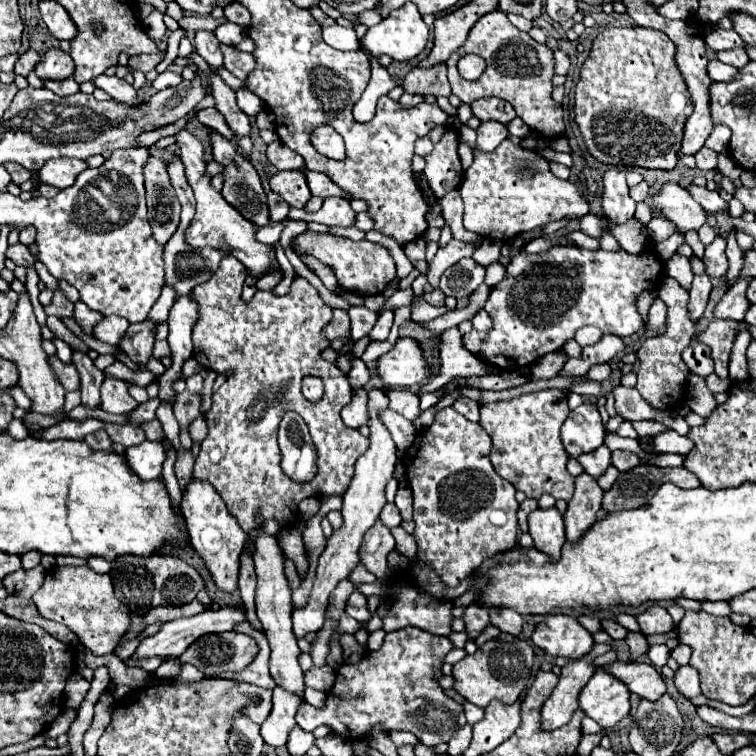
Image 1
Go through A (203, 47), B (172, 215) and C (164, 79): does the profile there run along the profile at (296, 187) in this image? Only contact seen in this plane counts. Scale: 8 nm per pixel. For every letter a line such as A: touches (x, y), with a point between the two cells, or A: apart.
A: apart
B: apart
C: apart

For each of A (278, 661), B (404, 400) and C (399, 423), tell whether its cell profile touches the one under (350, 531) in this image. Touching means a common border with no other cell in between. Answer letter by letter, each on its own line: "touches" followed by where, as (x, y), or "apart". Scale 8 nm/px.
A: touches (291, 625)
B: touches (387, 399)
C: touches (386, 427)

